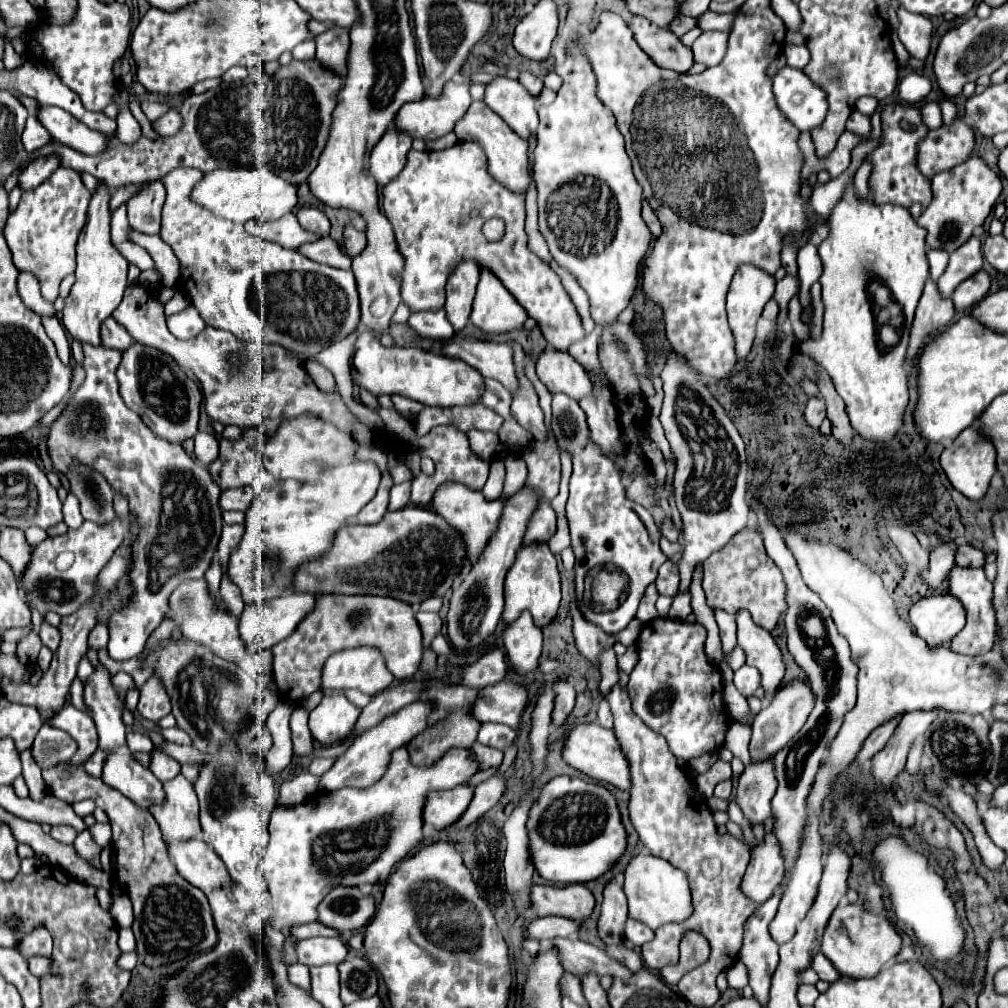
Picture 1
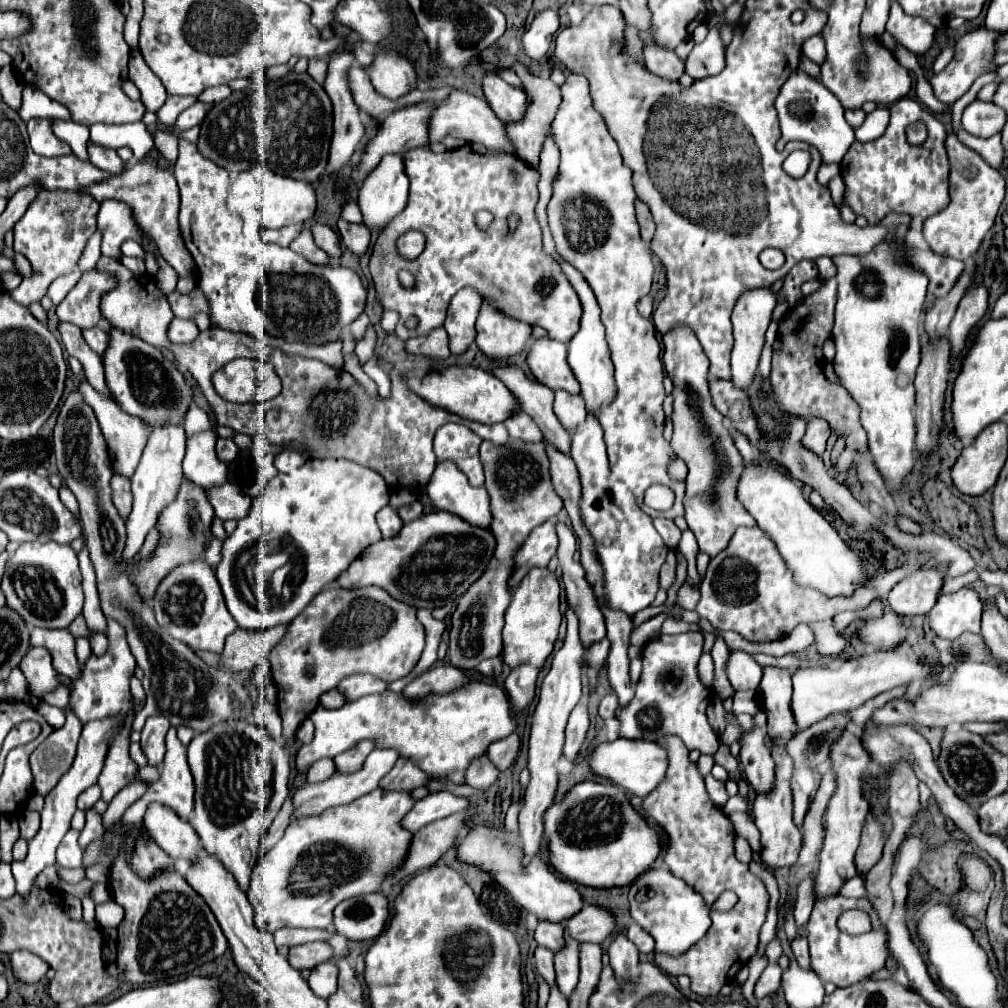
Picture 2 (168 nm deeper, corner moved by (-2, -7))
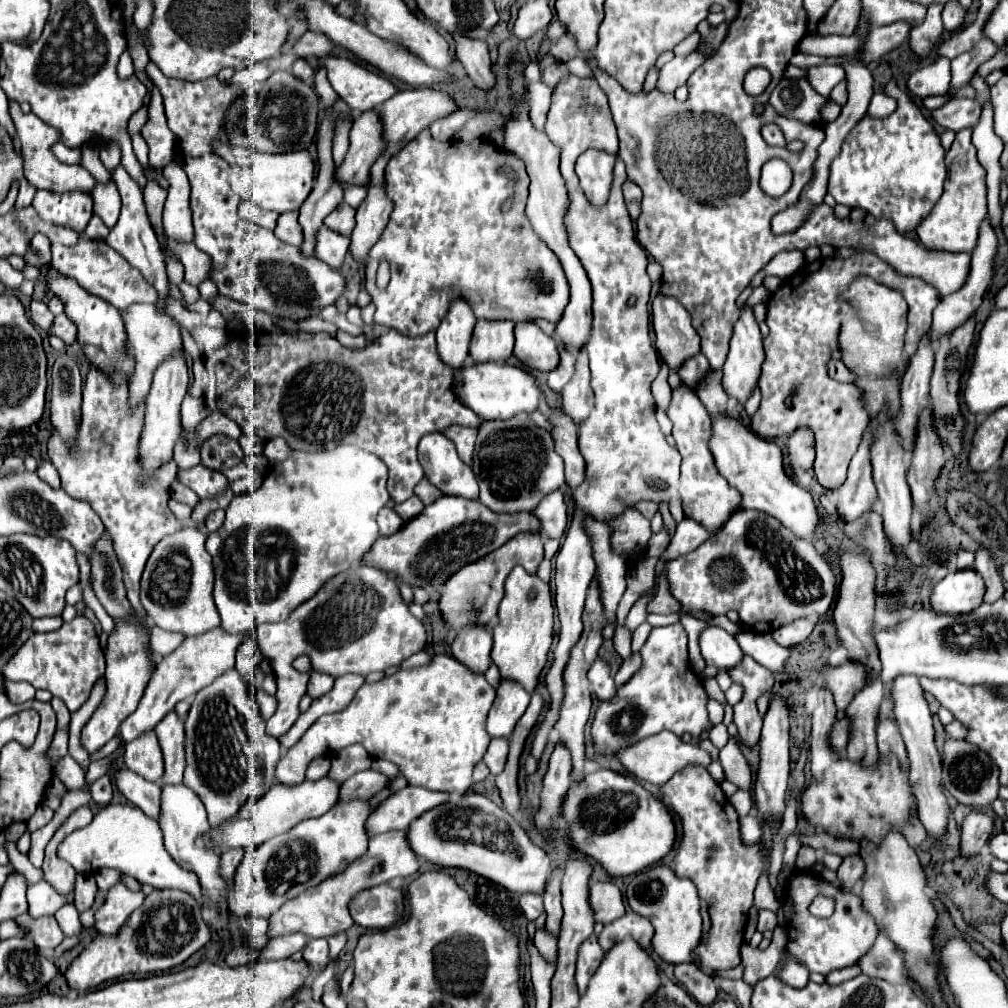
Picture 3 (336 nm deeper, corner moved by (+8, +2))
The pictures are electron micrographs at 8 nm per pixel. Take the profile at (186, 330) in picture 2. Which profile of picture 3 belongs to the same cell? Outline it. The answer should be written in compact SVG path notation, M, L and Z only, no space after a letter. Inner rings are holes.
M131 304L127 310L121 312L121 316L125 322L125 332L127 332L127 340L131 346L131 354L135 354L135 362L137 362L135 374L133 374L133 384L131 384L131 402L137 404L147 398L153 370L165 358L169 358L169 354L173 354L175 350L181 350L183 340L179 334L179 324L173 318L161 318L157 314L155 304Z

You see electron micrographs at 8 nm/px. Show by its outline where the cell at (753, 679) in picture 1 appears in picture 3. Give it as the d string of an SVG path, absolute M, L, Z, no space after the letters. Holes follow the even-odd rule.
M707 626L701 630L699 648L705 662L717 666L719 670L727 670L729 666L735 666L743 654L735 638L719 626Z

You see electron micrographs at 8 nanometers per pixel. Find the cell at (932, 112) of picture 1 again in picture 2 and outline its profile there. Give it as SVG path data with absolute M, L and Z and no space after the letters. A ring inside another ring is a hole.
M949 133L945 139L945 149L949 155L951 175L949 175L949 205L931 215L923 225L923 237L929 247L939 253L959 261L967 261L981 245L985 233L993 227L1001 201L1005 197L1005 179L997 169L987 165L975 151L959 143L955 133Z

